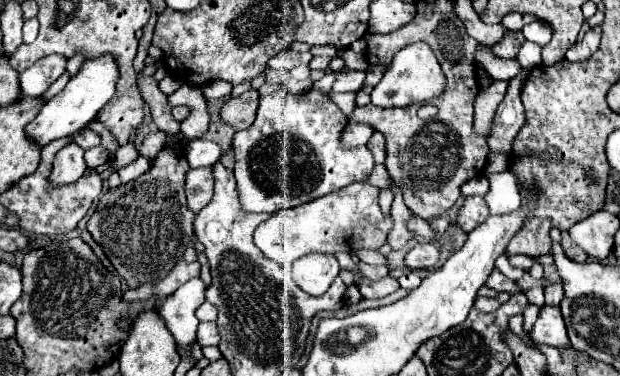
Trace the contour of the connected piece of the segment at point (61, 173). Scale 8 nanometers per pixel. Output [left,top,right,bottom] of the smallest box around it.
[50,142,86,186]

